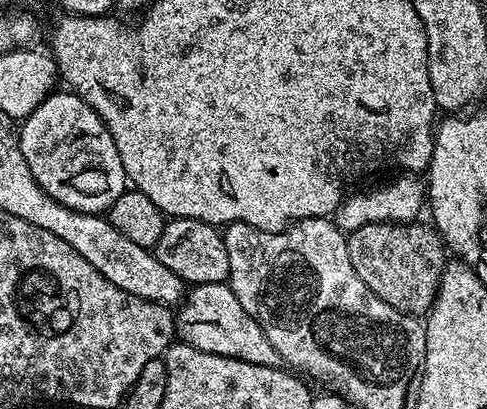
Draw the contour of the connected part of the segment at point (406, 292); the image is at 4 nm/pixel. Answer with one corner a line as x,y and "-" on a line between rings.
418,220
405,224
377,222
366,224
364,228
356,228
346,234
348,257
352,259
352,268
356,268
356,276
360,276
360,280
364,280
364,284
368,284
368,288
372,288
372,292
376,292
376,296
384,300
384,304
392,304
392,308
415,316
425,316
434,307
440,276
448,261
448,250
441,234
434,229
433,225
421,226
420,223
421,221

